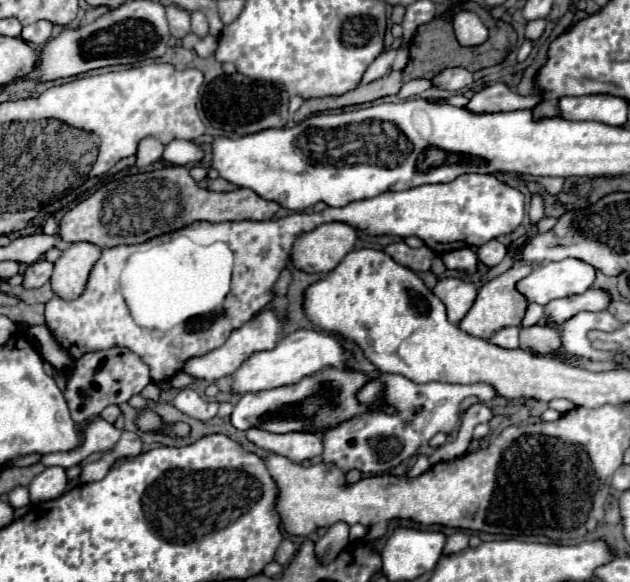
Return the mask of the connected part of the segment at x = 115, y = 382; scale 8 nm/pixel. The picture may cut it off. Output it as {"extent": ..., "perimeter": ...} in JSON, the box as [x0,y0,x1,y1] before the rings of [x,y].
{"extent":[62,346,150,428],"perimeter":[[[114,346],[108,350],[84,352],[80,358],[76,358],[62,394],[72,412],[72,420],[80,424],[80,428],[86,428],[96,420],[100,420],[100,412],[106,406],[128,402],[134,394],[140,394],[148,384],[150,384],[150,372],[148,366],[142,362],[142,358],[128,348]]]}

